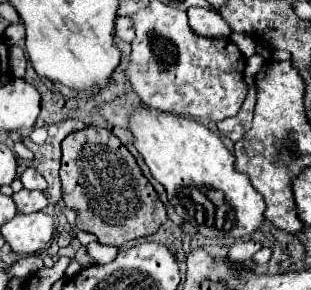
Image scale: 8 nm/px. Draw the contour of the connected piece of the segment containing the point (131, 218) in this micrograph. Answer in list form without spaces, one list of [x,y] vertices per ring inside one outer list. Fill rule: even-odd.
[[[86,127],[80,131],[70,133],[62,141],[62,167],[60,167],[60,179],[62,179],[62,199],[64,205],[72,211],[76,211],[76,227],[96,235],[96,239],[102,245],[112,245],[112,247],[122,247],[124,243],[138,239],[138,237],[148,237],[158,231],[160,225],[168,221],[166,209],[162,201],[158,199],[154,187],[150,181],[142,175],[136,159],[132,153],[120,143],[116,135],[112,135],[106,129],[100,127]]]

